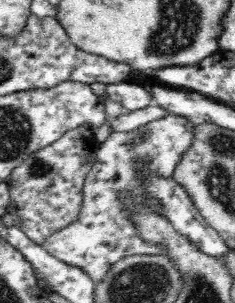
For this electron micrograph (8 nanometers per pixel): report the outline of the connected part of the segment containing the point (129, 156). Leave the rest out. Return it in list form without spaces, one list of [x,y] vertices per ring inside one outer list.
[[[169,113],[162,119],[140,126],[137,130],[129,133],[116,132],[108,136],[96,150],[95,162],[87,173],[77,221],[48,237],[41,247],[65,264],[84,269],[95,283],[102,282],[111,268],[123,260],[123,257],[160,254],[160,247],[147,245],[127,217],[123,209],[125,205],[119,199],[120,189],[127,189],[139,199],[142,197],[144,207],[166,217],[163,214],[163,203],[160,203],[159,199],[152,199],[151,195],[146,193],[145,178],[173,175],[182,155],[192,145],[194,125],[190,118]]]

